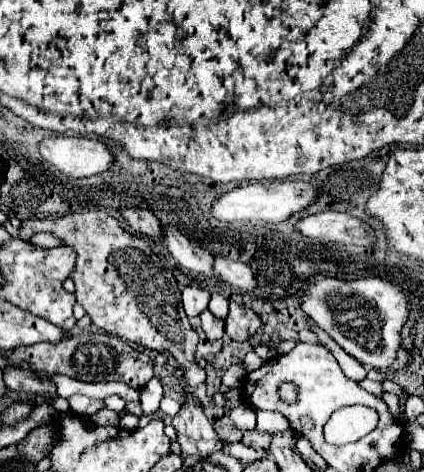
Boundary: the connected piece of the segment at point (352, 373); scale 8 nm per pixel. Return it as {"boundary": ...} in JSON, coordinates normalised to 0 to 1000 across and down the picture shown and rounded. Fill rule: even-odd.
{"boundary":[[[745,689],[736,693],[736,699],[752,714],[755,727],[783,746],[816,799],[840,809],[863,799],[866,786],[861,786],[861,780],[837,758],[816,750],[816,746],[811,746],[811,742],[769,708],[769,703]]]}

